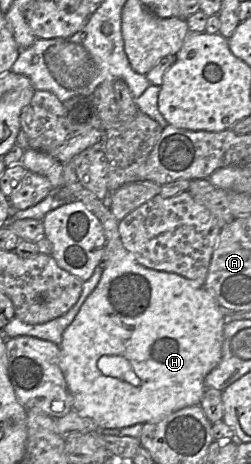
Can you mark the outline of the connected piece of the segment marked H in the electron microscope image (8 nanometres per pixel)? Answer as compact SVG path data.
M30 147L24 150L20 163L26 168L27 172L31 171L47 177L54 189L68 190L70 199L74 198L81 201L99 219L105 232L106 250L109 251L108 264L103 269L101 279L96 288L86 298L73 321L64 330L62 341L59 346L59 365L73 397L73 410L77 411L77 413L82 416L92 419L99 429L122 429L135 424L155 423L183 408L196 405L199 406L206 391L205 378L219 364L222 357L223 332L225 322L227 321L221 307L218 305L213 295L205 286L195 285L191 280L179 274L150 269L139 264L135 257L123 246L118 228L119 221L105 205L105 200L102 201L98 199L91 191L83 187L79 181L65 185L63 164L51 154L37 151Z

